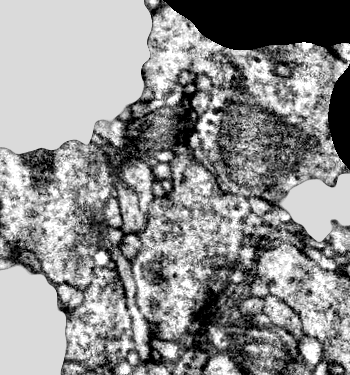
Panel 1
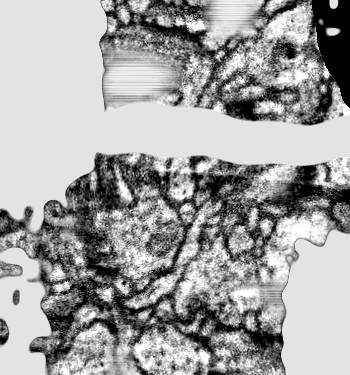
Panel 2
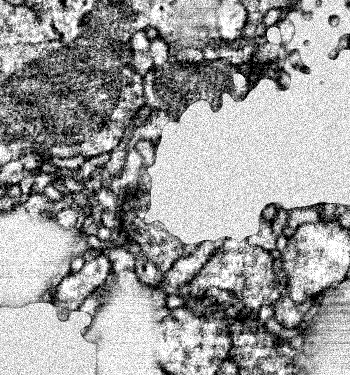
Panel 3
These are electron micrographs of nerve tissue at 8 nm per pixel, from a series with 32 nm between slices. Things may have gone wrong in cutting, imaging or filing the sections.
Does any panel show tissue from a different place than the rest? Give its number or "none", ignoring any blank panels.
none

